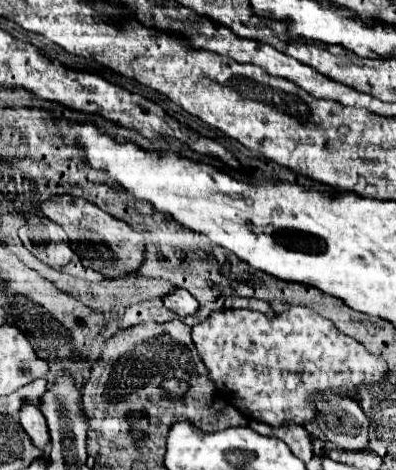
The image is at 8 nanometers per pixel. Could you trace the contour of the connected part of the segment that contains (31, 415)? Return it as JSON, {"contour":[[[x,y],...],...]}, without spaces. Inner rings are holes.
{"contour":[[[31,404],[23,406],[23,410],[19,412],[19,422],[25,428],[25,432],[29,434],[31,442],[35,446],[39,446],[39,450],[45,452],[47,444],[49,444],[49,428],[47,428],[47,422],[45,422],[45,416],[41,414],[41,410],[37,410]]]}

